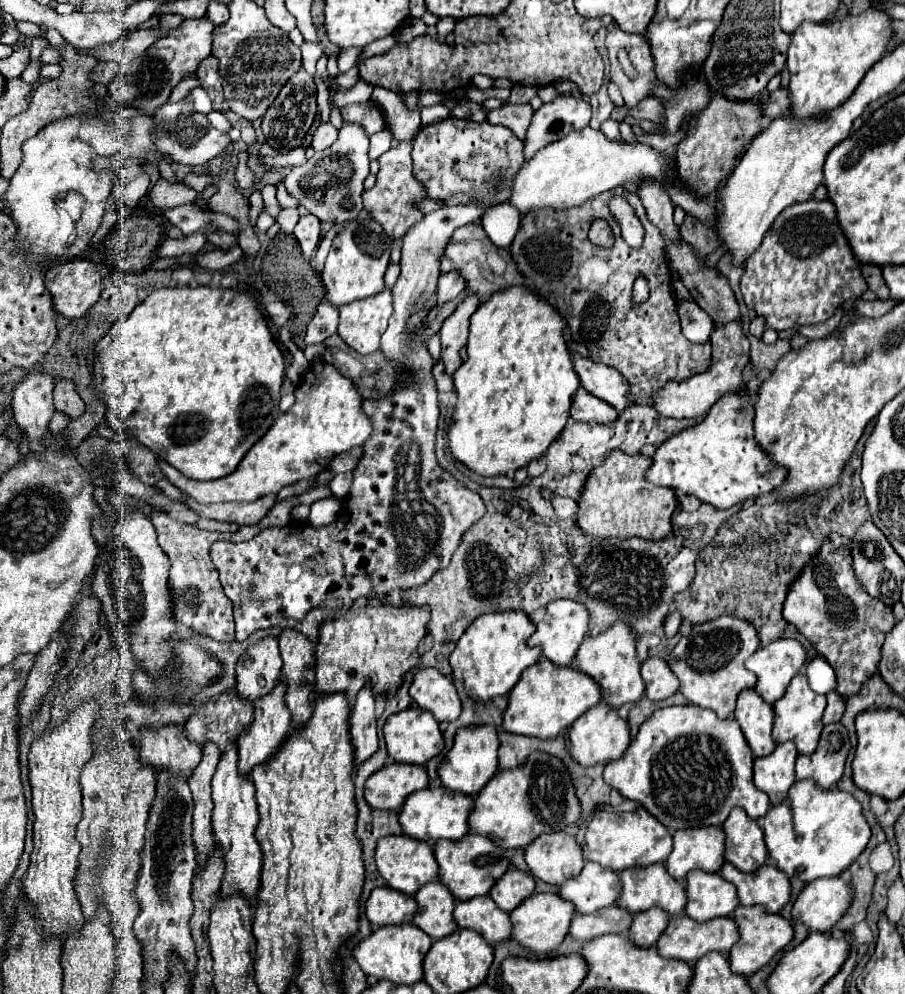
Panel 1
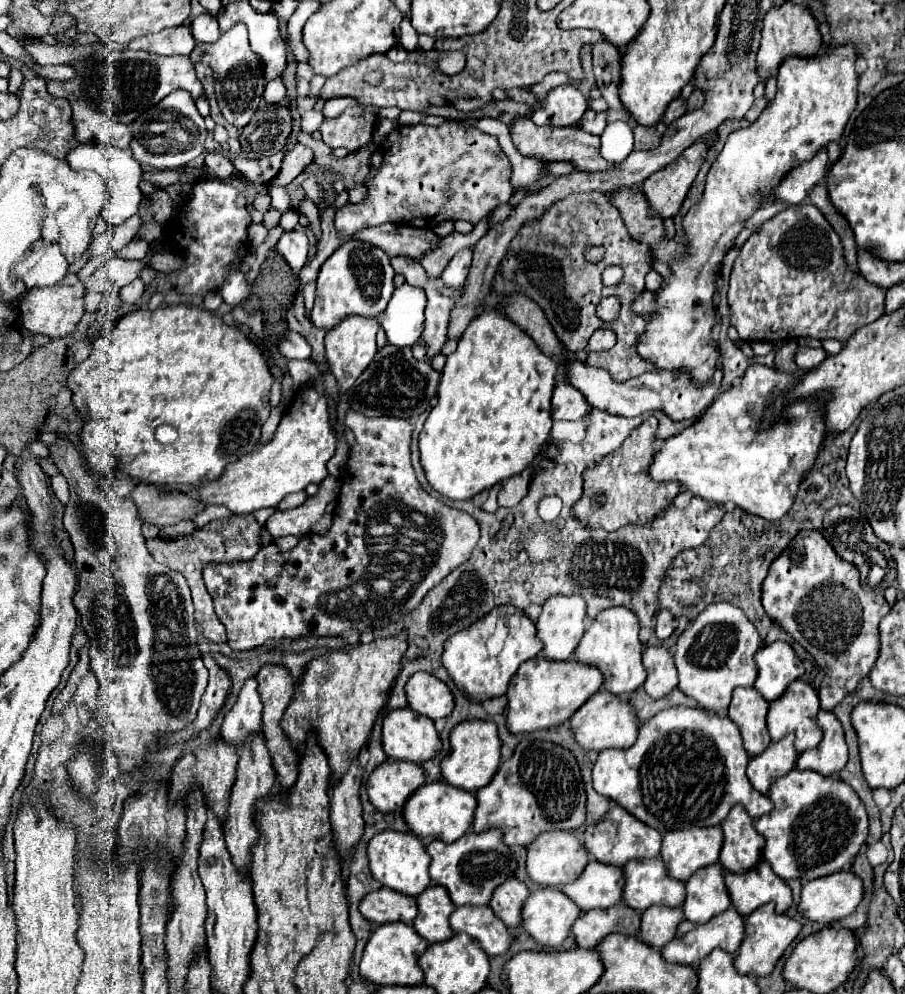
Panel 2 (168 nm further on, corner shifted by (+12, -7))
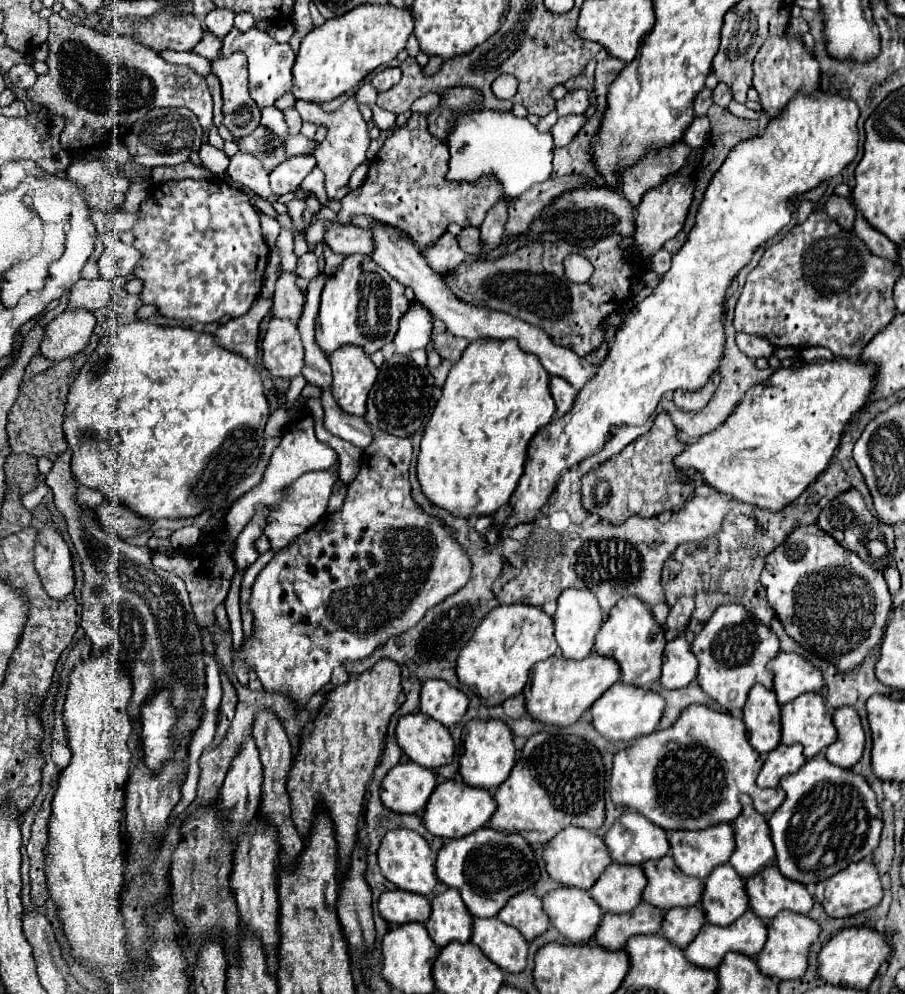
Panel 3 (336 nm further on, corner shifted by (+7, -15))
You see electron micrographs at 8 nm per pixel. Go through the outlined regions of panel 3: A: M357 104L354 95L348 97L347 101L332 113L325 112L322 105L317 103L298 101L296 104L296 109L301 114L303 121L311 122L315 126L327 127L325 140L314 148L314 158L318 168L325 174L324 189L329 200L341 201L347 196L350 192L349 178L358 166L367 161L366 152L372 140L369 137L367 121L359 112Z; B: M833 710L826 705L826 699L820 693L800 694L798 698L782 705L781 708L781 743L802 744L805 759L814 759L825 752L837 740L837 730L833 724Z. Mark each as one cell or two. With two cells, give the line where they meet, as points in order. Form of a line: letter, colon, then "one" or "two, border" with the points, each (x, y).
A: one
B: one

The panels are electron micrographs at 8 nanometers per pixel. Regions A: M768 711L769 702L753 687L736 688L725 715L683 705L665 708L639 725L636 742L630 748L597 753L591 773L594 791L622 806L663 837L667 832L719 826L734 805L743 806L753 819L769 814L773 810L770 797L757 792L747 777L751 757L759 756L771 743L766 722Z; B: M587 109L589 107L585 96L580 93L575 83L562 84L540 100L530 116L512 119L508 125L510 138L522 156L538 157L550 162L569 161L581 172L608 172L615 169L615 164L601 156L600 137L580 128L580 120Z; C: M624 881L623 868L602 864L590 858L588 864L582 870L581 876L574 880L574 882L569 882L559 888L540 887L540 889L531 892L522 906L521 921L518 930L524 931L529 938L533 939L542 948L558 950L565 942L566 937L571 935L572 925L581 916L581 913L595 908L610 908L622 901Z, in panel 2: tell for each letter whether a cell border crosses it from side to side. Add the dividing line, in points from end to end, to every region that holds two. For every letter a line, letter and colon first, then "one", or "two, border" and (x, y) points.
A: two, border (725, 715), (739, 731), (742, 745), (750, 757)
B: two, border (530, 116), (538, 125), (557, 127), (579, 125)
C: two, border (560, 887), (570, 899), (581, 912)

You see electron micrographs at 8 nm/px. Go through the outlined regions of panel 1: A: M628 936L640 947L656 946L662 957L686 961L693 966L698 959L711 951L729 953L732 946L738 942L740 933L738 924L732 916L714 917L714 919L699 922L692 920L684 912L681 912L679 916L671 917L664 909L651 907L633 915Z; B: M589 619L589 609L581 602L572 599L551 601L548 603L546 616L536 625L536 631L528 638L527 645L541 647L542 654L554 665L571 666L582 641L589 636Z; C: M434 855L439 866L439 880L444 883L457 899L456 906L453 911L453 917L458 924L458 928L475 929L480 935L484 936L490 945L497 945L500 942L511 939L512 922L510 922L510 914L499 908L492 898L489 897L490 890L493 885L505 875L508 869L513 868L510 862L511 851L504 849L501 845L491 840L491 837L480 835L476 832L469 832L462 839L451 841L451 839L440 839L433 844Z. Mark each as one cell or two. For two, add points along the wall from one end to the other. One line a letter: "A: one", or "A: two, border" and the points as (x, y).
A: two, border (672, 917), (664, 931), (656, 945)
B: one
C: two, border (488, 895), (474, 896), (457, 902)

